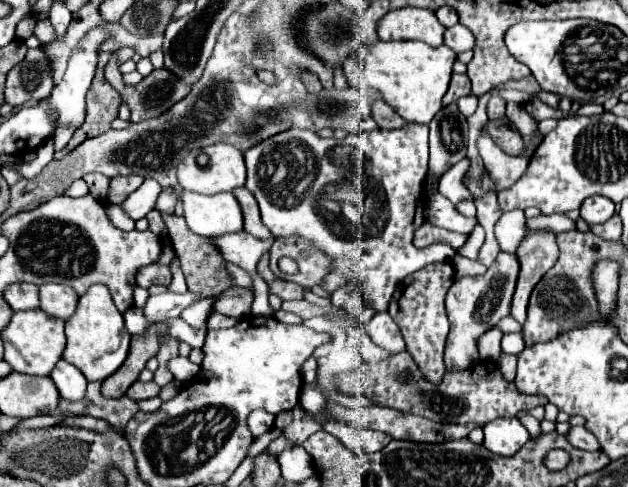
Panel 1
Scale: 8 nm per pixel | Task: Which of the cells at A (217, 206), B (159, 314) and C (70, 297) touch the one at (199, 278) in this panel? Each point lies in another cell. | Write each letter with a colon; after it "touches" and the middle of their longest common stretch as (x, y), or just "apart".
A: touches (191, 229)
B: touches (195, 292)
C: apart

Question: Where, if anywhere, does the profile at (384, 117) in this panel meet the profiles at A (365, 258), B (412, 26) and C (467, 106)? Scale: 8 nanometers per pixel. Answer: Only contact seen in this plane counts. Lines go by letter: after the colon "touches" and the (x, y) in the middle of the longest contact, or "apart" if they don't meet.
A: touches (392, 129)
B: apart
C: apart

